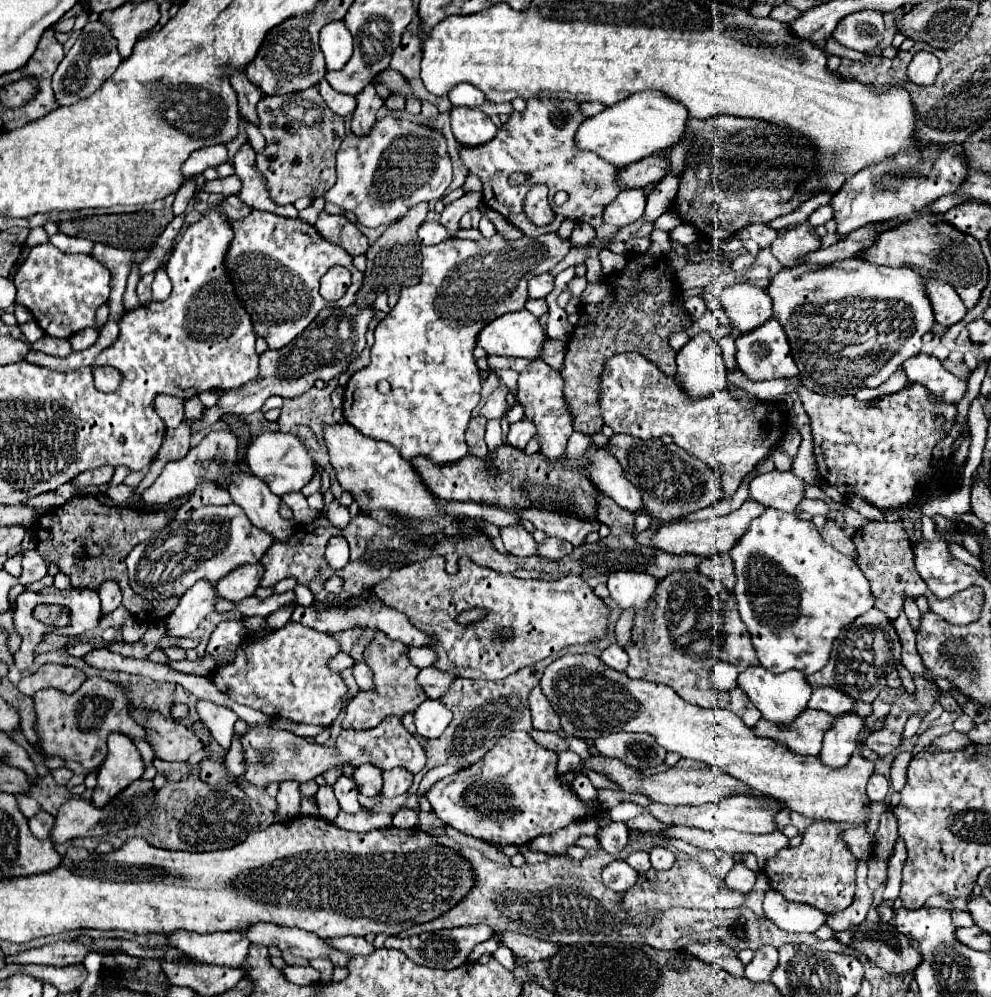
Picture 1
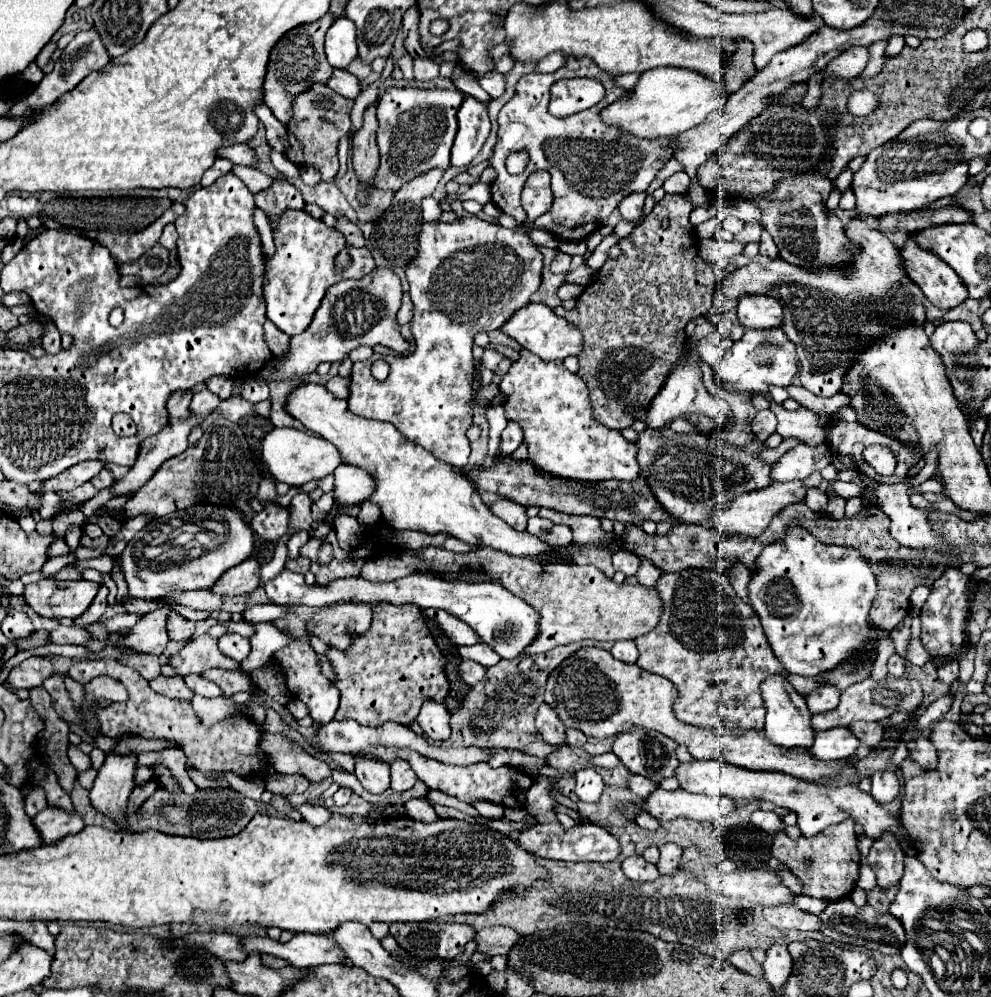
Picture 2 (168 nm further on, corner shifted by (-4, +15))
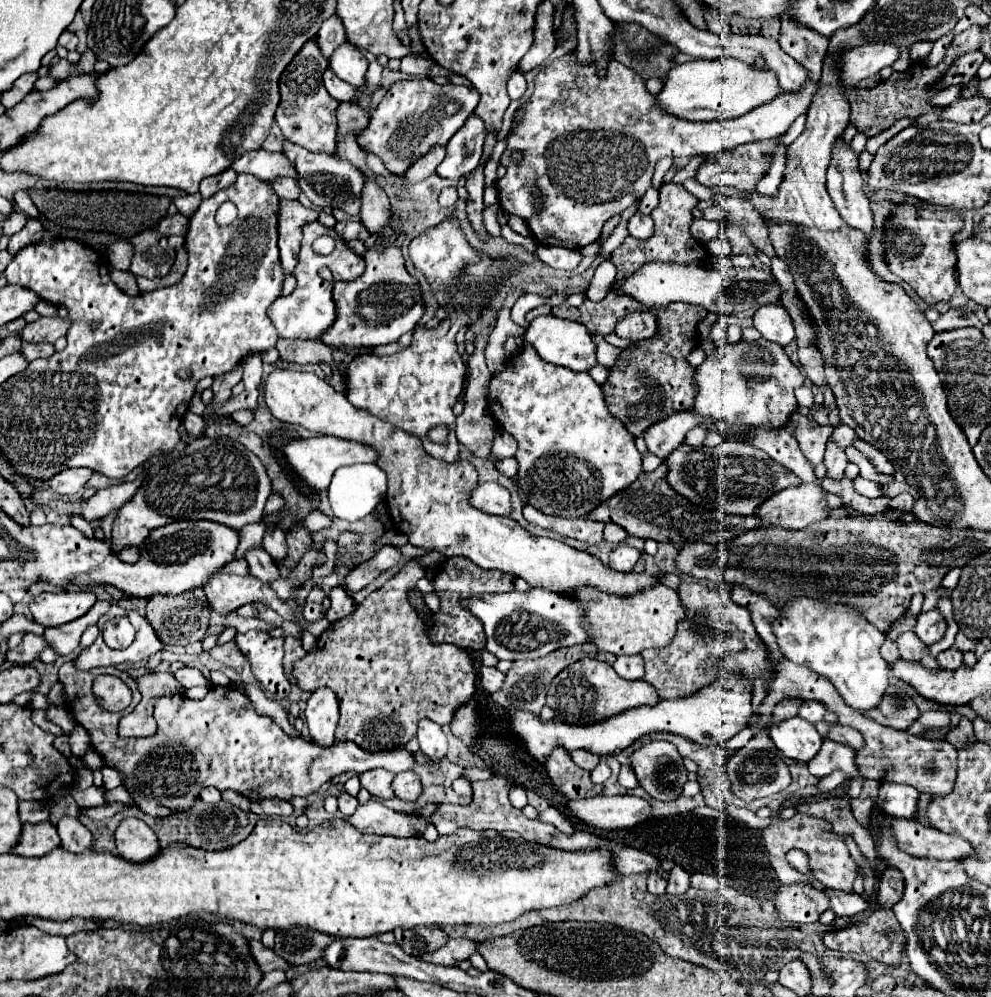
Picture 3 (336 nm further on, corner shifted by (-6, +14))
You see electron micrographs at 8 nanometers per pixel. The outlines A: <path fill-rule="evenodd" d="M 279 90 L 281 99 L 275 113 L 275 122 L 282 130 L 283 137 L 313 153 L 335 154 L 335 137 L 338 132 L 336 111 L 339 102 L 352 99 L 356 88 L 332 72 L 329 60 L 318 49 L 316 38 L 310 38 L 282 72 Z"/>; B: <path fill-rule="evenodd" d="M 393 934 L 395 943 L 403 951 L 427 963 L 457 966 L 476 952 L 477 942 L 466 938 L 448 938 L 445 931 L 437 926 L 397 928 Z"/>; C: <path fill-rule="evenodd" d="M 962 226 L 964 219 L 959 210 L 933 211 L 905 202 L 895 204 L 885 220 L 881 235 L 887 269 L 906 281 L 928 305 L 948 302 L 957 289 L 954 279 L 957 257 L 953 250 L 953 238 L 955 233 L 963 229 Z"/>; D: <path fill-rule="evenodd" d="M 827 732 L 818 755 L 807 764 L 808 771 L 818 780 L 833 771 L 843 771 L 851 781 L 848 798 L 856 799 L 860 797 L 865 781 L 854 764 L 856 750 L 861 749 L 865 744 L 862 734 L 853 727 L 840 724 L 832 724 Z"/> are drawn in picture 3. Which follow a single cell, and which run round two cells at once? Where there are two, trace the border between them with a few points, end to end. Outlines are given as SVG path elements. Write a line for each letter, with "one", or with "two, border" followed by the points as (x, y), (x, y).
A: two, border (328, 67), (321, 75), (321, 78), (327, 91), (339, 101)
B: two, border (449, 938), (445, 945), (430, 952), (423, 952), (419, 957)
C: one
D: two, border (825, 740), (834, 740), (855, 750)

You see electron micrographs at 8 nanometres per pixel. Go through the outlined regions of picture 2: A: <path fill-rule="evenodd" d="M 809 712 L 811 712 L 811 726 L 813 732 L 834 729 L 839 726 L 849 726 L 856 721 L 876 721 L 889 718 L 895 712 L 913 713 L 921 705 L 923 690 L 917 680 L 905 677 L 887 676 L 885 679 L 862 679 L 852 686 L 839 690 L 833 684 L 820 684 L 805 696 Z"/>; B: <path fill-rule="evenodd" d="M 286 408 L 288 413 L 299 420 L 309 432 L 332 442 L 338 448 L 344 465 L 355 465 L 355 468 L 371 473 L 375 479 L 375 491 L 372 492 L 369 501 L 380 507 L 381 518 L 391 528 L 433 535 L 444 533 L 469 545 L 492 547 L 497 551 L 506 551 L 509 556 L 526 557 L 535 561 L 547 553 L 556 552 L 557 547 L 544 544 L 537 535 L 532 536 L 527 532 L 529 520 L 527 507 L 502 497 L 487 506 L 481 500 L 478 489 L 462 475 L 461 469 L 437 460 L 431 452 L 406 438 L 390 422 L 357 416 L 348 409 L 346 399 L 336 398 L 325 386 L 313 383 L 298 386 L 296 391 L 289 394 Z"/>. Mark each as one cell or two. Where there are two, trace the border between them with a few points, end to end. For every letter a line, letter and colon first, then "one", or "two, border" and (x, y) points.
A: two, border (843, 691), (839, 696), (838, 703), (834, 707), (828, 711), (821, 711), (811, 715)
B: two, border (489, 506), (489, 509), (495, 515), (508, 524), (520, 531), (526, 531)

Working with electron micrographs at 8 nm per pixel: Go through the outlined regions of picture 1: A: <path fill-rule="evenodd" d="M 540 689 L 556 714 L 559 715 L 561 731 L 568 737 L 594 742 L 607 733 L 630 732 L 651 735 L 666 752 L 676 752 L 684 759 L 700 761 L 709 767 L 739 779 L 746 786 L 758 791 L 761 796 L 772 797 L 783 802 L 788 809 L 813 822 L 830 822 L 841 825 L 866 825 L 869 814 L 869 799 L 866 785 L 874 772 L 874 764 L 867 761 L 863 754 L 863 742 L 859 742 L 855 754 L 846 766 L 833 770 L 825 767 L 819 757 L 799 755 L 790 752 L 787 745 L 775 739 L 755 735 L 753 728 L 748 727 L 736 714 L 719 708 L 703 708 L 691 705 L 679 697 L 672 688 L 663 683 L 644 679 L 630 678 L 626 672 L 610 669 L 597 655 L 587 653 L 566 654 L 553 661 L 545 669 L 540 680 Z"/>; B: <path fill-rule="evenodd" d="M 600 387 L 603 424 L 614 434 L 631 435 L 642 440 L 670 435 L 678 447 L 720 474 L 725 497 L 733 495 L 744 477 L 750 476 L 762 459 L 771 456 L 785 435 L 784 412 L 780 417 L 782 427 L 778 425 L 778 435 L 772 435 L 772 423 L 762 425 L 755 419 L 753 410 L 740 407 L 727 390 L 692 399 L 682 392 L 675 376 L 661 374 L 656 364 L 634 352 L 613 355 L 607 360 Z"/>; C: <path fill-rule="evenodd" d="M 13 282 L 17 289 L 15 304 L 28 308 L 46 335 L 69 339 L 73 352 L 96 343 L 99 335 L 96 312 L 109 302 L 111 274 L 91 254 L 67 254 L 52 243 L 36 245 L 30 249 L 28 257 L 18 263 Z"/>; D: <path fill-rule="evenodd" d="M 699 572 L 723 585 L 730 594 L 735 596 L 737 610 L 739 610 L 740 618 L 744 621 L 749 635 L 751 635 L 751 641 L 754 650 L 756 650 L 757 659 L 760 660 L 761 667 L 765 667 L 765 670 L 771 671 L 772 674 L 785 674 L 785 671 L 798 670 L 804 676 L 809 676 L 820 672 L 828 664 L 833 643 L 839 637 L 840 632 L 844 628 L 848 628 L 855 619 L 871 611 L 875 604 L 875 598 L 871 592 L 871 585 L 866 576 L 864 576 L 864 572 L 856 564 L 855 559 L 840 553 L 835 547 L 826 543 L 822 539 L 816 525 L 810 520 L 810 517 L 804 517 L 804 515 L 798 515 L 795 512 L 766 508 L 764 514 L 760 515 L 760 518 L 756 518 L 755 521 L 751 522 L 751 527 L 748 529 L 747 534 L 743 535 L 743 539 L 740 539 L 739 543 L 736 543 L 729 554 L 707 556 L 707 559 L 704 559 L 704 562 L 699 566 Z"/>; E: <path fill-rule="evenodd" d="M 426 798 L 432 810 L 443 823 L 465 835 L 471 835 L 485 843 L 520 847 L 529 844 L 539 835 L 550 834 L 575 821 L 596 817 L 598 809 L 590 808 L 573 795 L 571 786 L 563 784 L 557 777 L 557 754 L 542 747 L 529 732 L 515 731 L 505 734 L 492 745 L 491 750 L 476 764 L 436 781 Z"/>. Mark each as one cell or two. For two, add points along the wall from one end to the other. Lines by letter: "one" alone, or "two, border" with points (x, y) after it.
A: one
B: one
C: two, border (98, 329), (96, 327), (88, 327), (79, 330), (68, 338)
D: two, border (729, 554), (736, 578), (733, 593)
E: one

